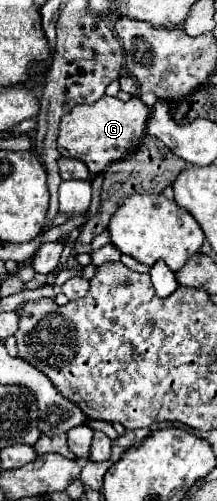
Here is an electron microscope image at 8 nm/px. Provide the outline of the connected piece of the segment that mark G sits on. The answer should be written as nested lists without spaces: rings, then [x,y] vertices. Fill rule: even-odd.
[[[103,95],[93,105],[77,105],[73,107],[59,123],[57,149],[63,157],[77,157],[85,161],[91,175],[103,173],[109,163],[127,157],[141,145],[145,137],[145,123],[149,119],[149,107],[139,99],[131,97],[127,103],[117,97]]]

